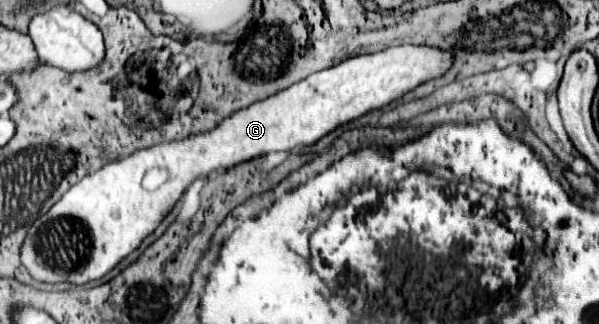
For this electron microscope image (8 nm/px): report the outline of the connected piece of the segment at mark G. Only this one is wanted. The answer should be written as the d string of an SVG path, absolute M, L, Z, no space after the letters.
M398 45L388 47L378 53L358 55L352 59L342 61L340 65L322 69L296 85L258 101L232 117L224 119L216 129L204 135L190 135L184 141L174 143L160 143L150 149L140 149L130 157L108 163L96 173L86 175L74 187L70 187L62 199L42 217L38 217L32 227L28 229L28 237L22 245L22 265L36 281L46 283L74 283L84 285L88 281L104 277L122 257L132 253L140 241L156 229L160 219L172 209L178 197L190 187L190 183L200 173L216 173L218 169L234 167L242 161L248 161L258 155L266 155L270 151L290 151L296 145L312 145L336 127L354 121L374 109L382 109L392 101L400 99L408 91L416 89L418 85L442 77L454 63L454 53L444 51L438 47L424 47L424 45Z

